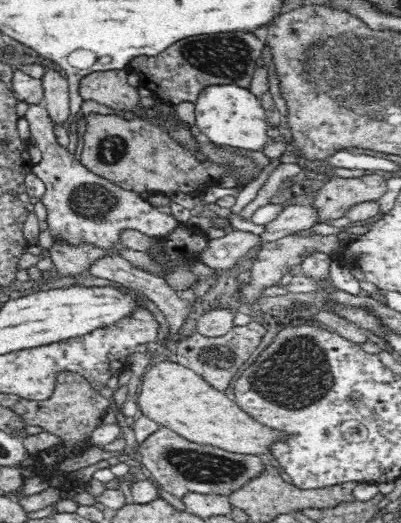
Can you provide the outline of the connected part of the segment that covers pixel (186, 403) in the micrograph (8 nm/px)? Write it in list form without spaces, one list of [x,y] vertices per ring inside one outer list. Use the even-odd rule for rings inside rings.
[[[163,356],[155,360],[144,373],[137,402],[145,417],[160,426],[170,428],[178,436],[192,443],[218,447],[234,454],[258,458],[271,455],[275,444],[289,439],[289,435],[282,430],[267,427],[246,414],[235,401],[228,399],[226,393],[209,385],[190,368],[182,367]]]

